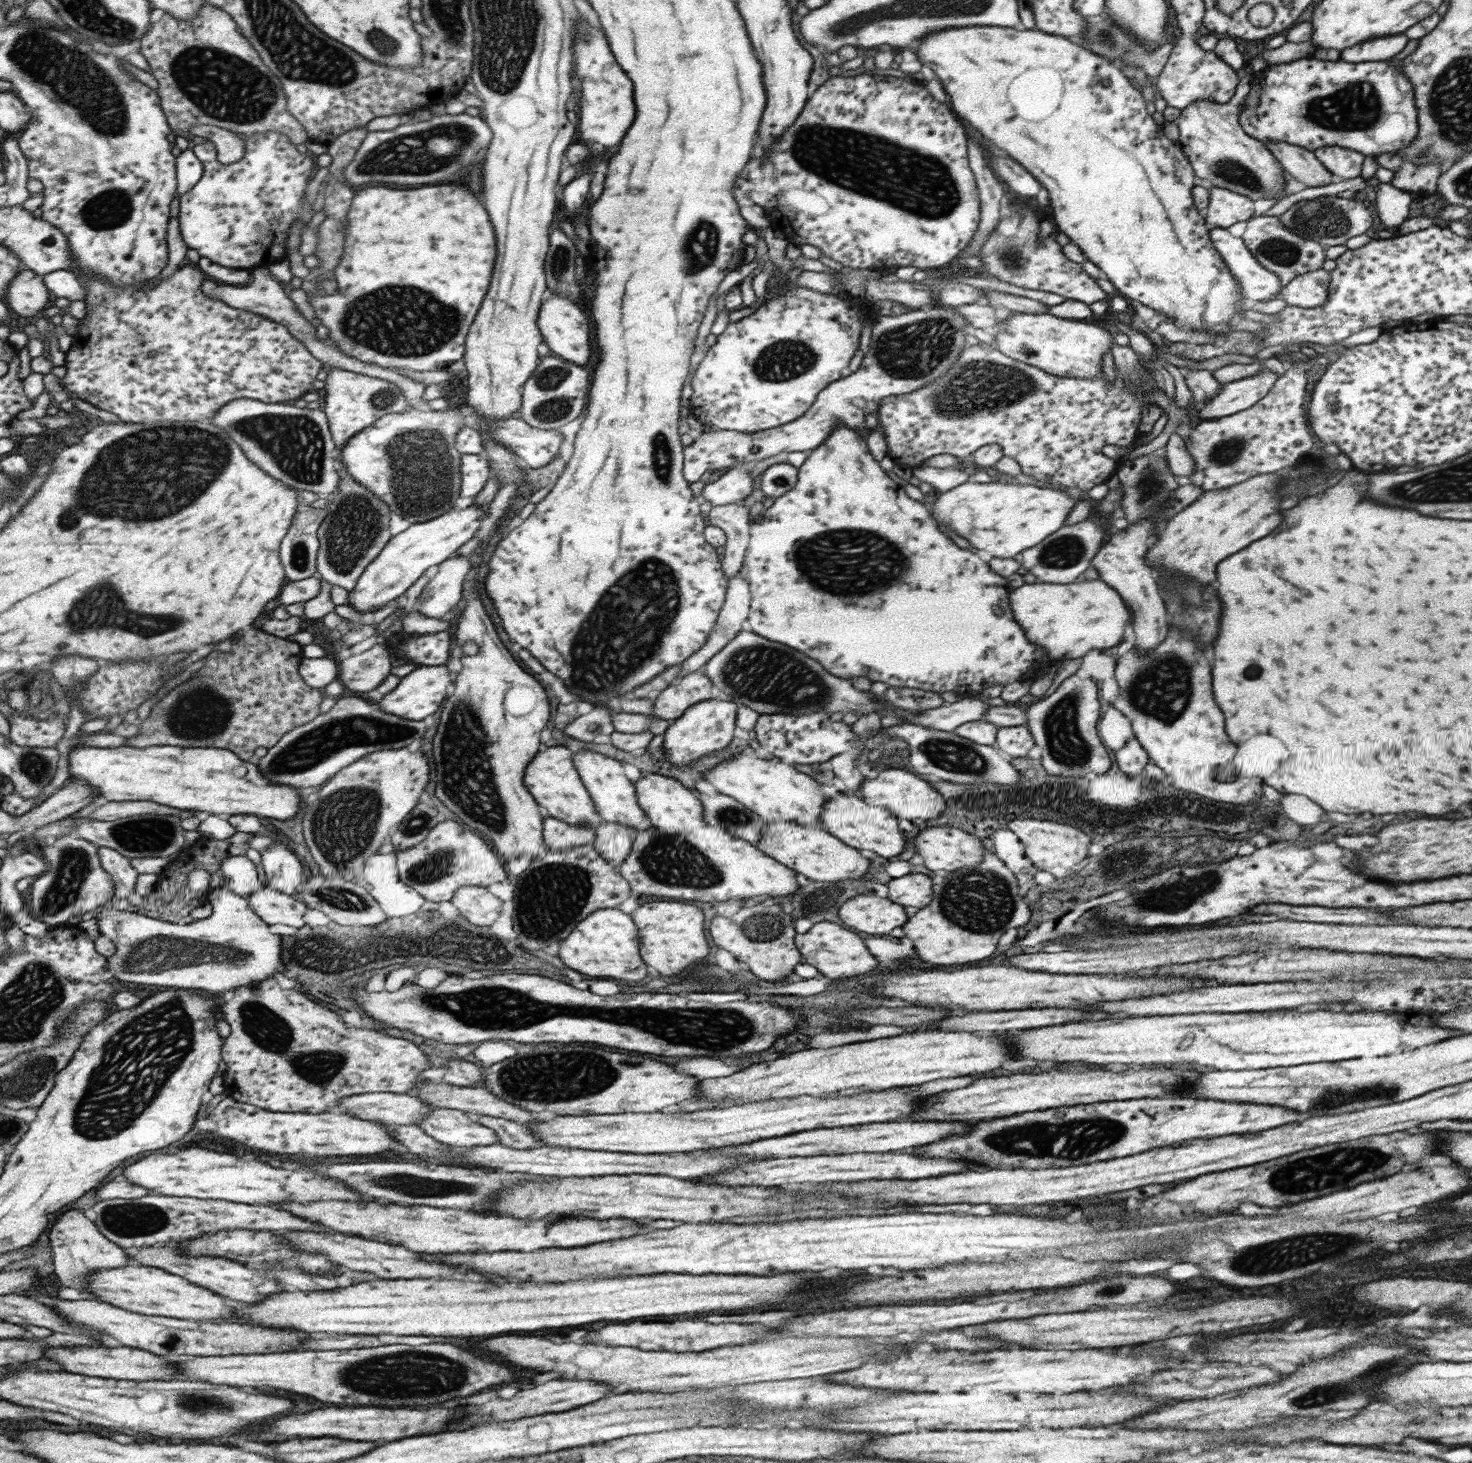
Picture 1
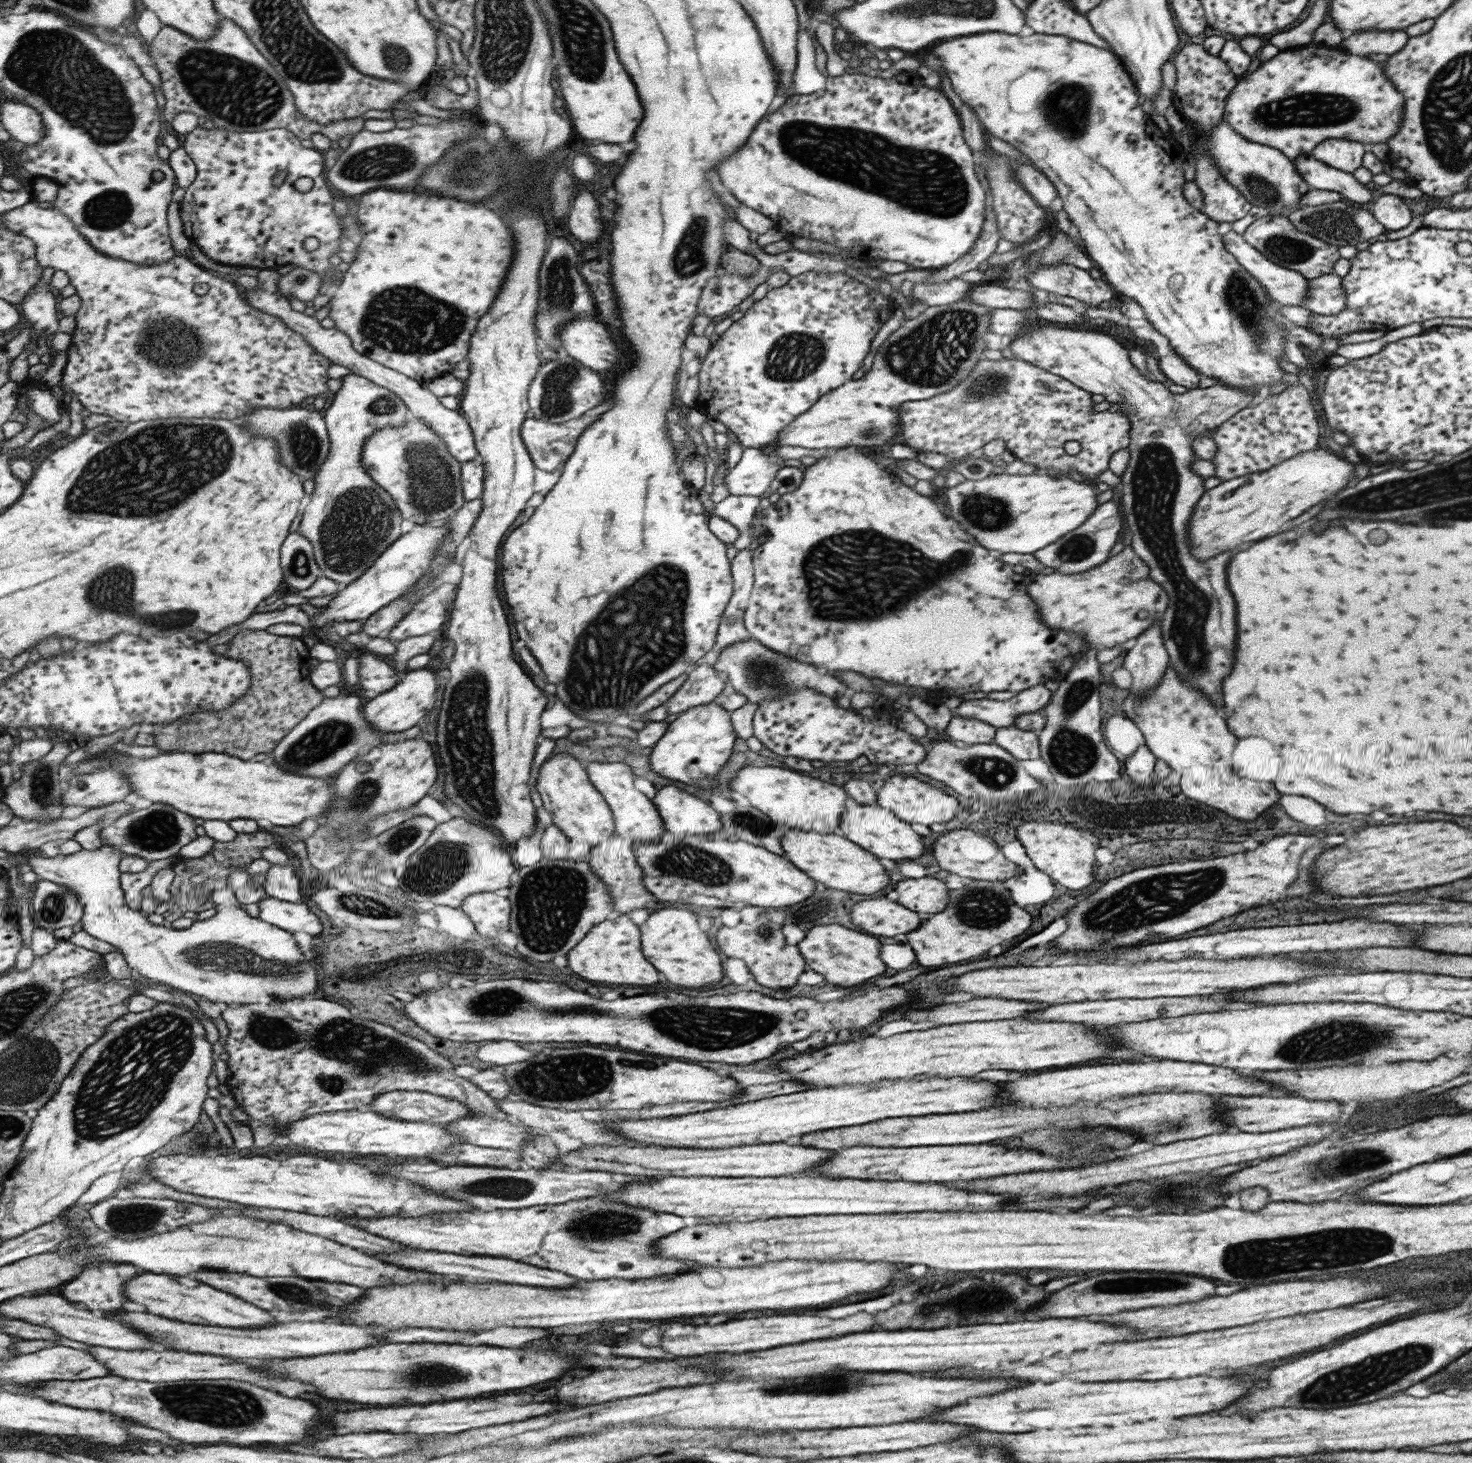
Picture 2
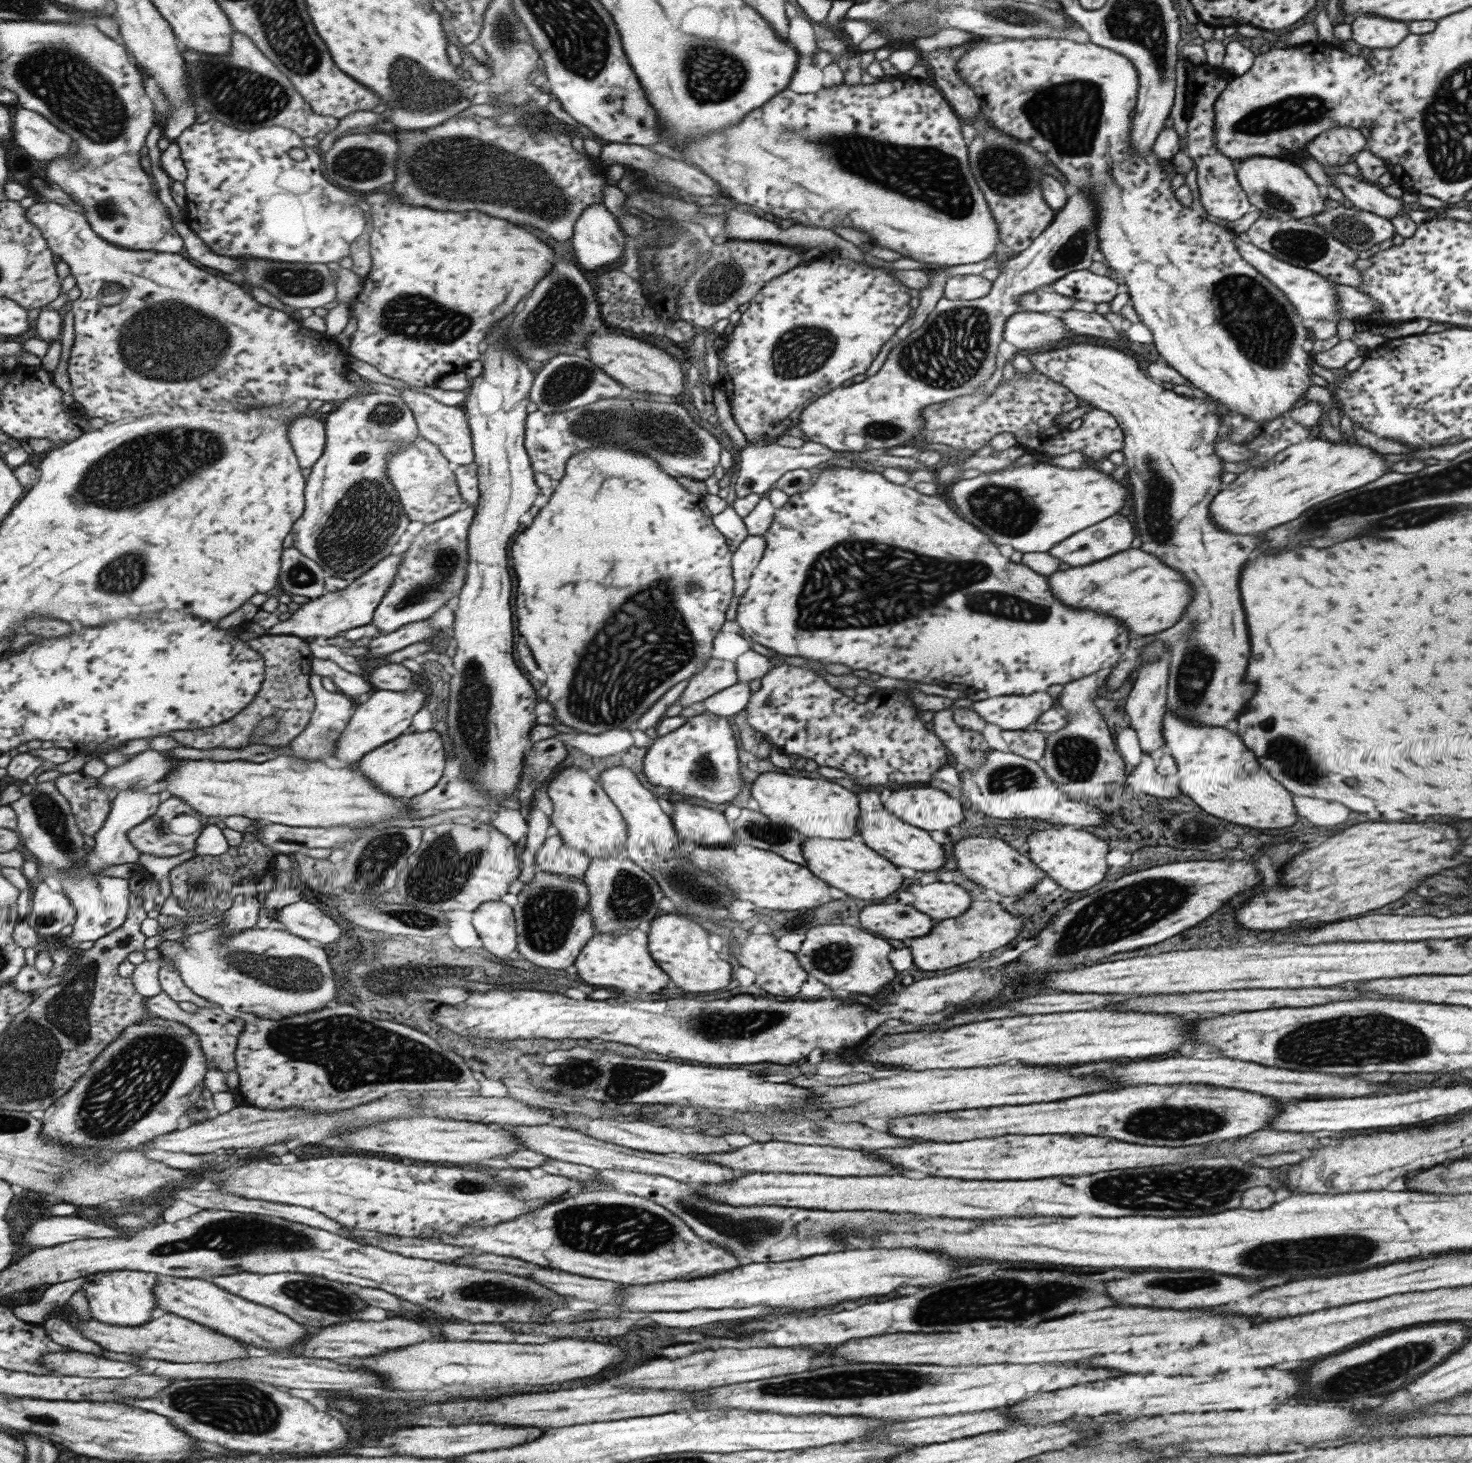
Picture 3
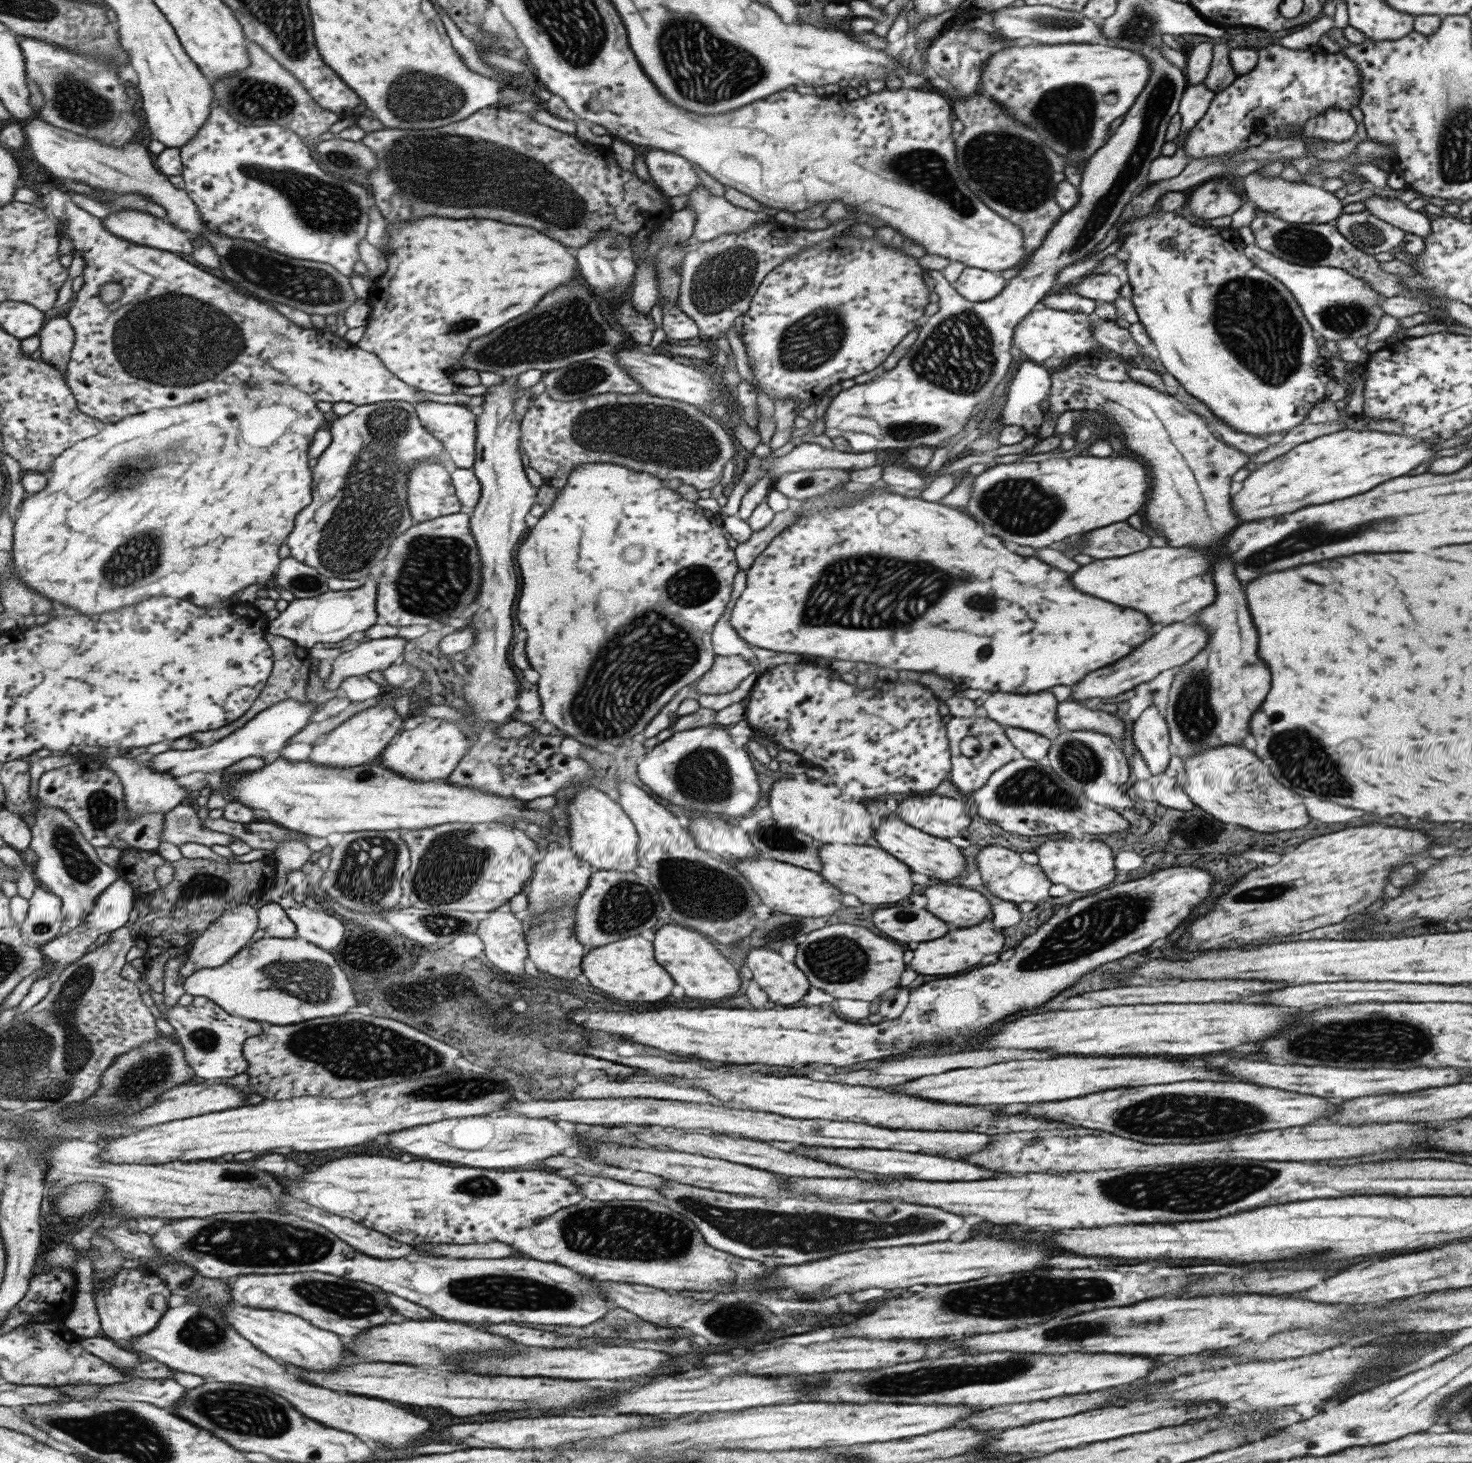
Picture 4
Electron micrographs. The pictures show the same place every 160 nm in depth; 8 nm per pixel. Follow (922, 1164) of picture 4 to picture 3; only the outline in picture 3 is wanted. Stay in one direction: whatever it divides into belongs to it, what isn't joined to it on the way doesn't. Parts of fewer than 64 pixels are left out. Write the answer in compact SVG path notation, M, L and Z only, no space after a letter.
M767 1141L764 1143L753 1143L741 1148L731 1149L724 1153L688 1154L689 1157L698 1157L721 1166L728 1166L733 1170L742 1172L767 1173L767 1172L795 1172L807 1174L827 1174L827 1176L893 1176L897 1174L895 1168L889 1164L877 1160L875 1156L867 1152L857 1150L843 1150L843 1148L829 1148L829 1146L815 1146L805 1144L793 1144L791 1142Z

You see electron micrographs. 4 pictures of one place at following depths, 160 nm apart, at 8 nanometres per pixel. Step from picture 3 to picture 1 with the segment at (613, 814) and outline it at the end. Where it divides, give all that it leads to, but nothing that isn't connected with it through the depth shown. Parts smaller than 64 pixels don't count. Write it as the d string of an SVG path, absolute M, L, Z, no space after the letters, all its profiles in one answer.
M551 746L537 751L524 770L522 783L540 806L544 816L557 818L568 825L591 825L592 829L603 820L595 812L593 803L573 766L573 753L563 746Z

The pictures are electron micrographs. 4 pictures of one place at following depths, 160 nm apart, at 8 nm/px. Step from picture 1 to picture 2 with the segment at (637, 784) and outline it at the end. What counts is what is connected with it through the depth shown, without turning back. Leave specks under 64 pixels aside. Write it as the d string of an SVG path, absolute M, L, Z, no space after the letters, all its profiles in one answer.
M662 786L659 787L653 799L650 800L656 811L659 813L662 820L663 830L668 833L681 834L681 835L706 835L713 834L721 830L721 823L719 813L713 808L709 807L709 803L705 800L698 799L675 786Z

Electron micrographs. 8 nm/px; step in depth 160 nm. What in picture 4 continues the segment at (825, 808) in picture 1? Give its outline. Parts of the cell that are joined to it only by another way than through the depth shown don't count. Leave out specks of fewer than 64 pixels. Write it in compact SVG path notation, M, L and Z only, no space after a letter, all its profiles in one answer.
M893 815L881 818L880 823L873 829L874 845L891 854L893 858L897 858L899 862L907 864L911 872L919 872L931 878L943 878L943 881L952 883L965 868L965 859L956 845L949 843L947 839L921 832Z

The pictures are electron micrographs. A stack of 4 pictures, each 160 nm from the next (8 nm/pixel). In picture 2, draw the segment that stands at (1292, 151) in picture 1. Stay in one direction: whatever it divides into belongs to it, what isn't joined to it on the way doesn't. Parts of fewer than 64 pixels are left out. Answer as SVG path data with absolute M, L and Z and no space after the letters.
M1310 154L1296 156L1291 161L1309 189L1338 192L1341 197L1363 207L1368 207L1378 196L1367 185L1359 183L1352 173L1331 168Z

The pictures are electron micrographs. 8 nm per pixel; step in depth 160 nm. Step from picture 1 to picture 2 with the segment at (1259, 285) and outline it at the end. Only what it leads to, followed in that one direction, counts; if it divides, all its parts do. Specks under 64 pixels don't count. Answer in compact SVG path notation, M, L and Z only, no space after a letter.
M1228 231L1222 235L1222 243L1225 251L1231 254L1231 257L1243 267L1243 271L1249 272L1249 275L1265 289L1268 298L1274 300L1283 306L1297 306L1303 302L1306 290L1307 279L1299 275L1299 272L1291 271L1287 268L1280 268L1277 264L1271 263L1271 261L1265 259L1263 254L1259 254L1255 248L1247 244L1246 240L1243 240L1242 235L1235 233L1234 231Z

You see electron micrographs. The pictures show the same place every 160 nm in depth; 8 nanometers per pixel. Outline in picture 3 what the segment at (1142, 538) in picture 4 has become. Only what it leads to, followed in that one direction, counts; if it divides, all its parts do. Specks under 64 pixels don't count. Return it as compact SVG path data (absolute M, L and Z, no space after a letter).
M1117 512L1108 516L1105 520L1075 532L1075 534L1068 536L1065 540L1058 542L1049 550L1049 554L1055 556L1057 560L1067 564L1067 566L1083 566L1103 560L1108 556L1114 555L1116 552L1129 549L1129 543L1135 537L1133 533L1133 528L1126 517L1126 513Z

